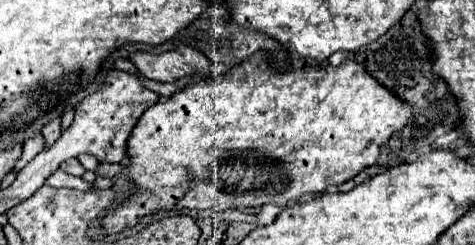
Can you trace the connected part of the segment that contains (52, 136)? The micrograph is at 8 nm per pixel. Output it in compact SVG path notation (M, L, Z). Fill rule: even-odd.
M54 119L50 125L46 125L44 131L42 131L42 135L44 135L44 141L46 141L44 149L52 147L52 143L56 143L56 139L60 137L60 119Z

